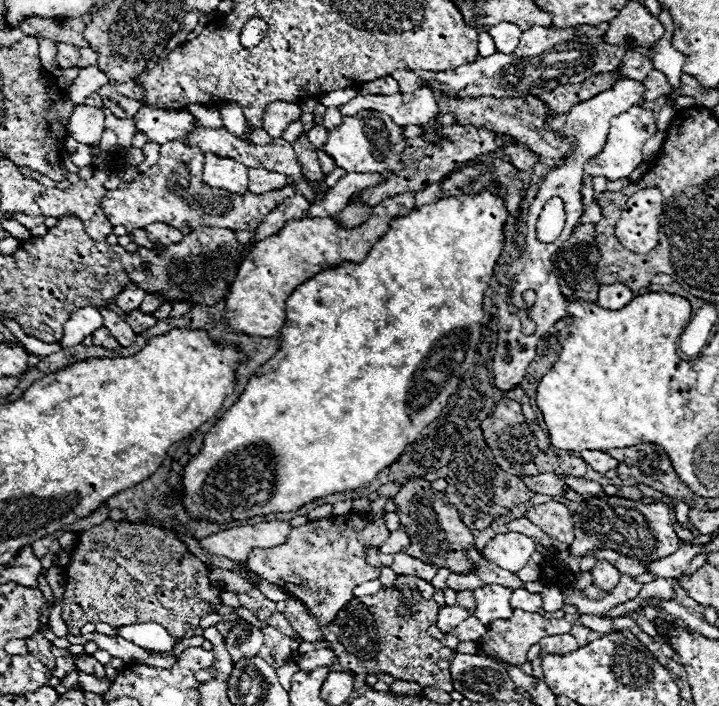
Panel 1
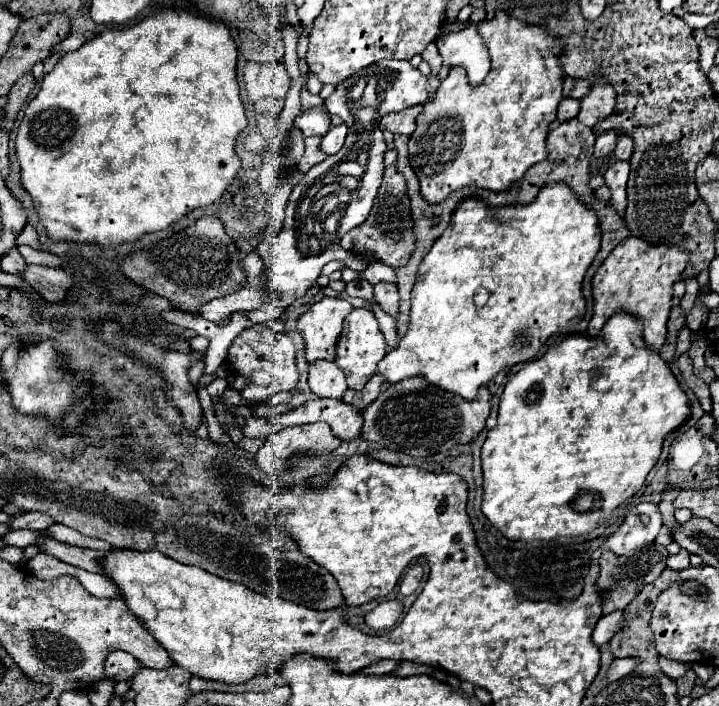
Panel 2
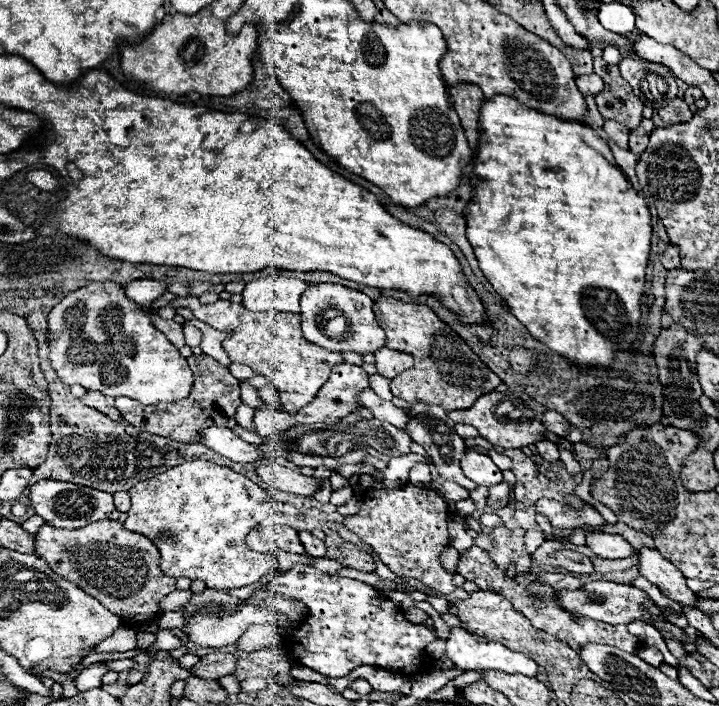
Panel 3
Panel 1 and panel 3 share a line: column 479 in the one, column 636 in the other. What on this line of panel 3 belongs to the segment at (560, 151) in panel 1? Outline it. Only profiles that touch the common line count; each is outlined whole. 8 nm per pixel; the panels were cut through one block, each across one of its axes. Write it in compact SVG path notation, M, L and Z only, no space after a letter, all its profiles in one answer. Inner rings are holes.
M594 58L594 72L606 84L600 96L596 96L600 114L606 120L616 120L628 128L636 128L642 120L644 104L638 96L632 94L632 88L620 76L618 66L610 66L602 58Z

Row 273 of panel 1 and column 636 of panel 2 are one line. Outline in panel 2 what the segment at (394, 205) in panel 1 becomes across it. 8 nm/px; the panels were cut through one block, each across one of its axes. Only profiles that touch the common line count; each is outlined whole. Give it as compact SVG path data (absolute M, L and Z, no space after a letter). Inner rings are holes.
M634 236L618 244L592 278L594 316L588 326L588 336L598 336L608 318L620 308L644 322L644 342L652 346L654 352L660 352L666 338L666 320L672 308L672 284L680 280L680 272L686 268L686 262L688 254L684 250L648 246L644 240Z

